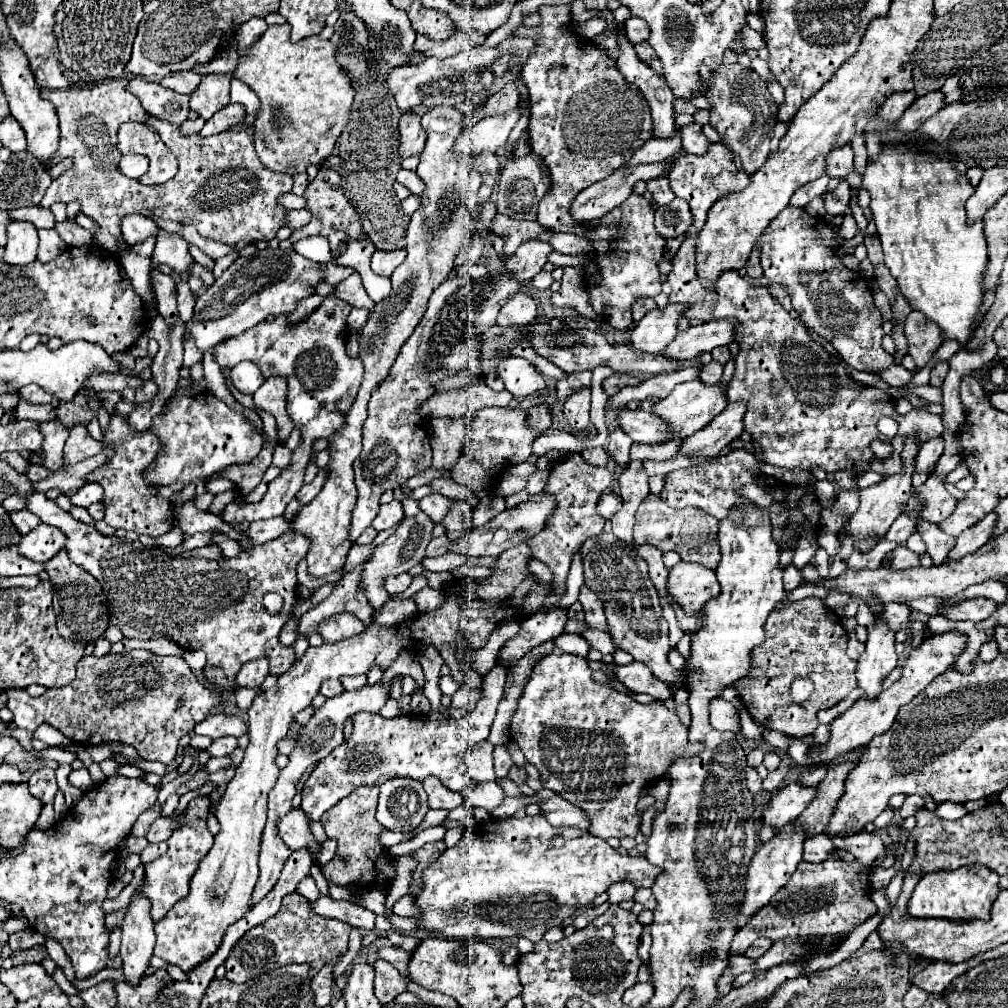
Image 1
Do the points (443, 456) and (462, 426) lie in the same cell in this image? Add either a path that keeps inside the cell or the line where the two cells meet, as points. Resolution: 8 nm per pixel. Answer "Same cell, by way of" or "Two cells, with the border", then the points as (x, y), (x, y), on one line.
Same cell, by way of (452, 443)

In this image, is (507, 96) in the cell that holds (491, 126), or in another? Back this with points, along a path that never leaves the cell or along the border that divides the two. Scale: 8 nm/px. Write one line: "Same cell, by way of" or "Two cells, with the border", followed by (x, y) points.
Two cells, with the border (482, 117), (486, 118), (493, 117), (494, 115), (506, 114), (509, 113), (511, 110), (519, 108)

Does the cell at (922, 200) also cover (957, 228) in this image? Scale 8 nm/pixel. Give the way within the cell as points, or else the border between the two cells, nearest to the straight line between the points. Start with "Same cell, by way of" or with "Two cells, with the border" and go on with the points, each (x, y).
Same cell, by way of (942, 213)

